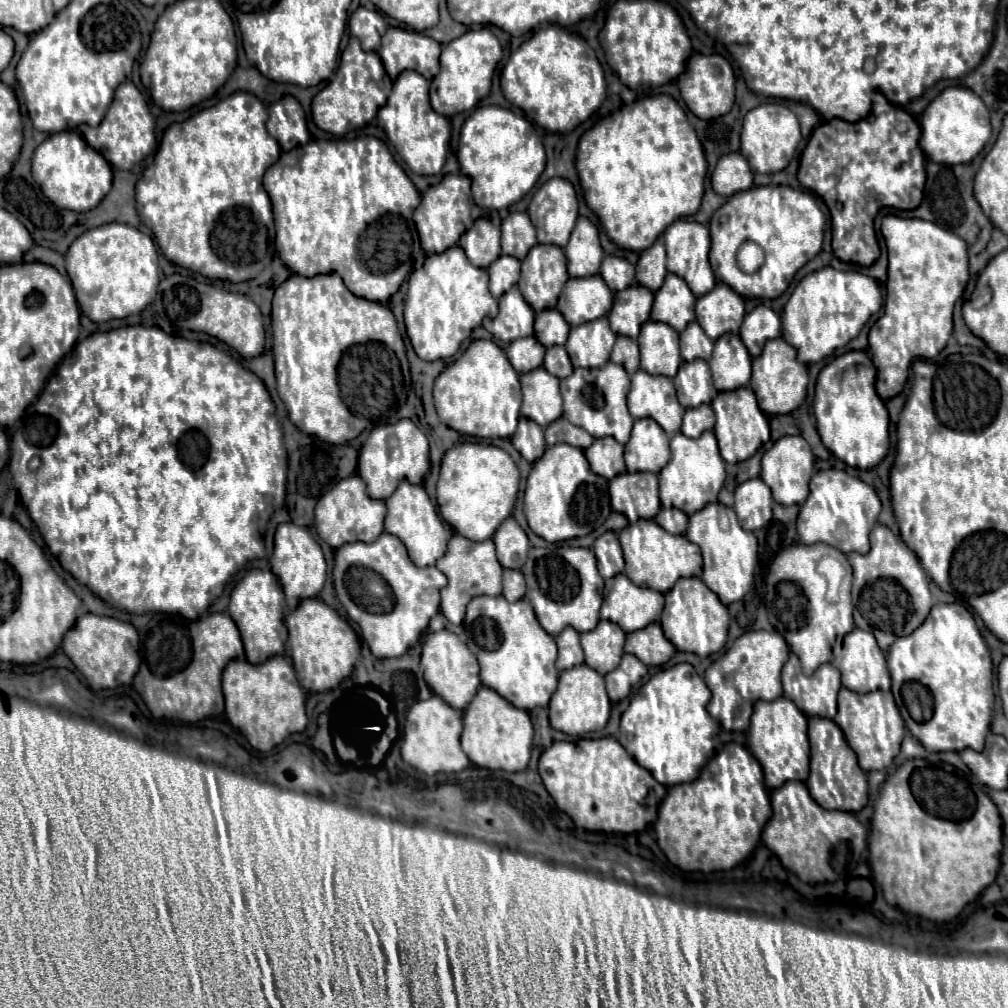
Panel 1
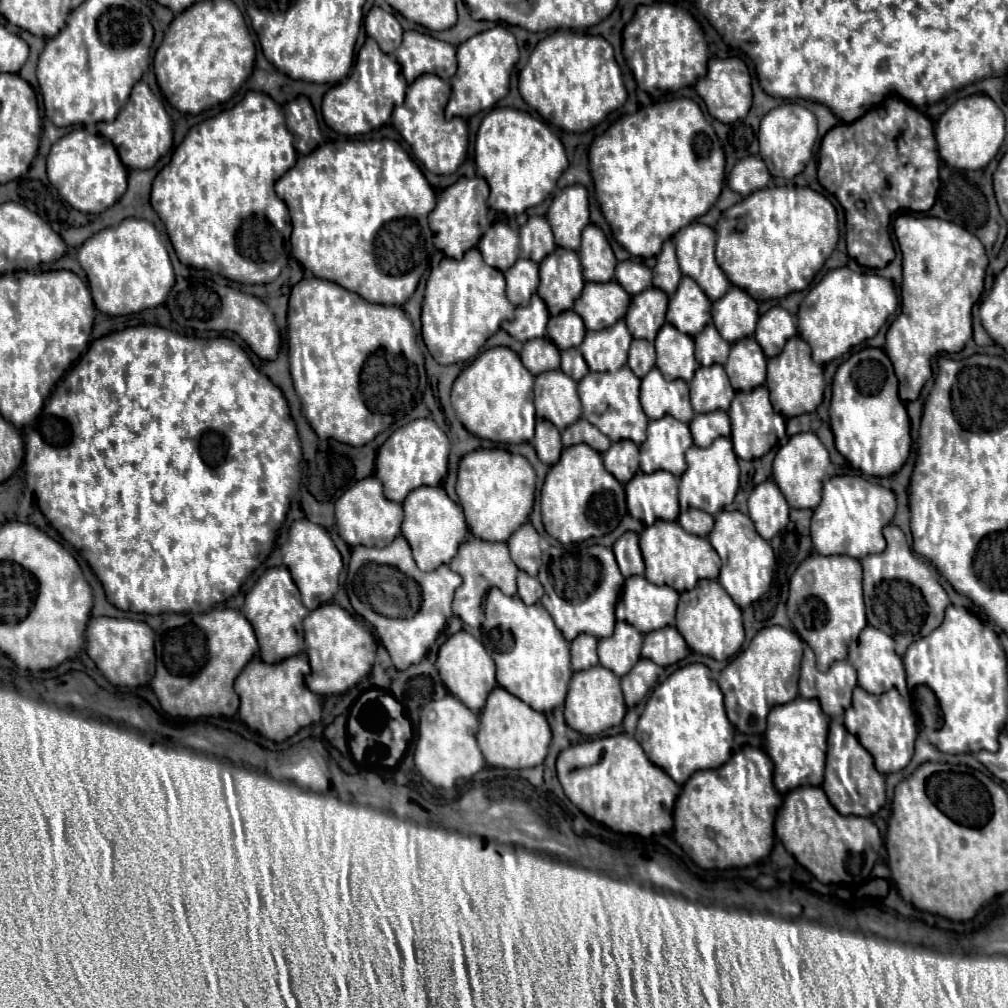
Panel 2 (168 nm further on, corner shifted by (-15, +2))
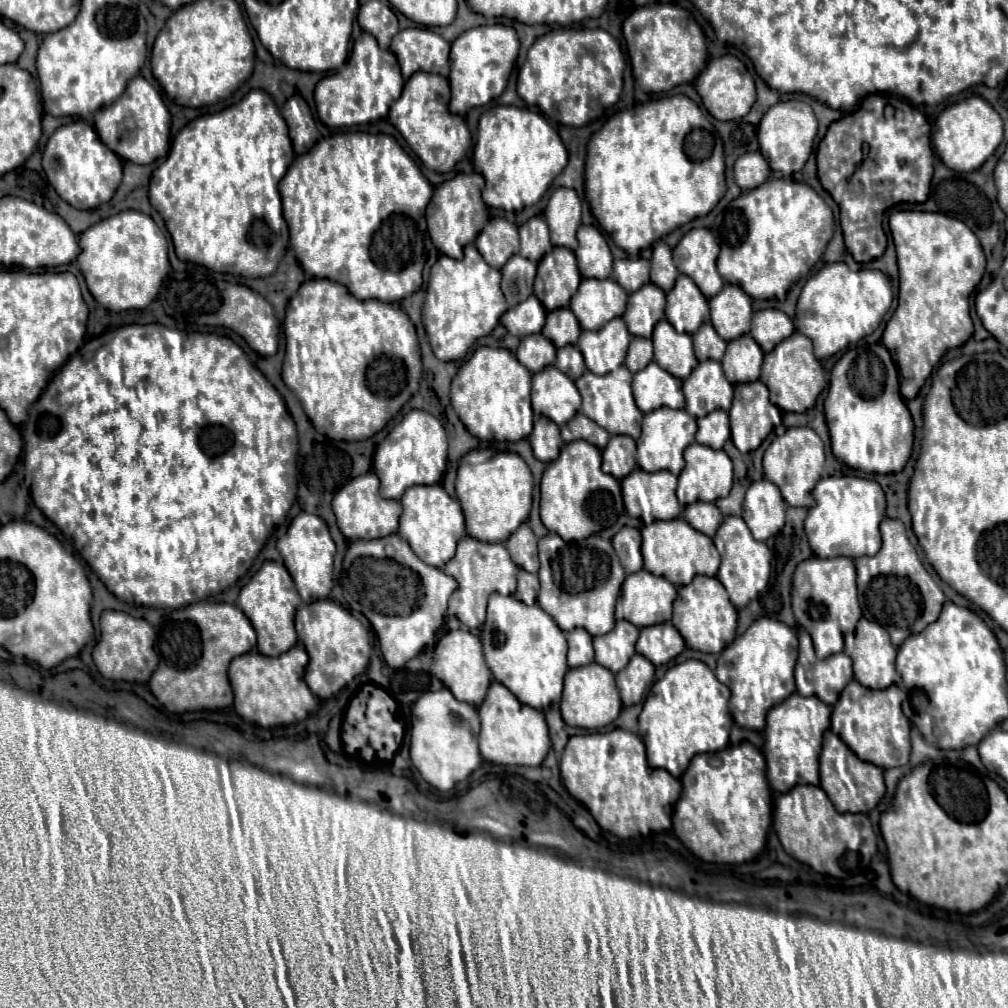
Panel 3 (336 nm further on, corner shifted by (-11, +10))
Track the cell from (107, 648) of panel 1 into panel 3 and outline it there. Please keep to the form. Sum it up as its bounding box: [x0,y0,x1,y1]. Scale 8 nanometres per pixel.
[93,611,159,683]

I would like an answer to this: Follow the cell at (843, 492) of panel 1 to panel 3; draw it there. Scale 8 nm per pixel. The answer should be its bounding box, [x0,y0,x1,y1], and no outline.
[805,475,885,559]

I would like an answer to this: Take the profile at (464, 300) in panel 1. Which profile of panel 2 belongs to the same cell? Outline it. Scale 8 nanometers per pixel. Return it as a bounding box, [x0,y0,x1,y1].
[423,249,515,365]

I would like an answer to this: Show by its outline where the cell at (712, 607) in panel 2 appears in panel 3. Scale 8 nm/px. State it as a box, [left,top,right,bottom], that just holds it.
[673,575,737,653]

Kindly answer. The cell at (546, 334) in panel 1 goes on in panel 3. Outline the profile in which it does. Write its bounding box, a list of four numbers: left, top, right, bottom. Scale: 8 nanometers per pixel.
[541,309,581,347]

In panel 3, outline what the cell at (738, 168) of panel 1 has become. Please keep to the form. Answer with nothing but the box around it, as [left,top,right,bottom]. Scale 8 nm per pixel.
[733,151,771,191]

